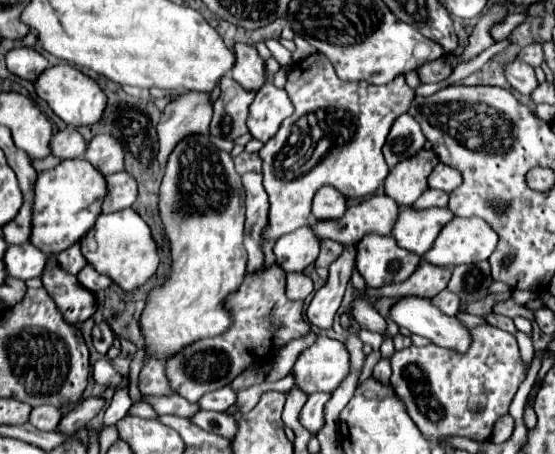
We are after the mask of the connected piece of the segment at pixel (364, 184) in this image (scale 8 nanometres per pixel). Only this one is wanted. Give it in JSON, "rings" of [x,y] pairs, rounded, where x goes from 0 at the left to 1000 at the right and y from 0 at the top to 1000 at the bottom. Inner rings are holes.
{"rings":[[[577,115],[526,141],[526,150],[519,154],[519,181],[512,198],[519,203],[530,229],[530,247],[508,269],[508,286],[501,286],[501,295],[486,313],[479,313],[479,322],[468,330],[468,344],[476,352],[476,366],[472,366],[476,414],[486,432],[486,489],[476,511],[476,524],[479,524],[476,529],[476,568],[479,568],[476,590],[490,586],[497,573],[490,559],[494,533],[508,515],[519,515],[555,493],[562,432],[569,427],[573,414],[595,405],[609,414],[623,436],[663,436],[681,419],[681,410],[692,401],[699,383],[699,366],[688,344],[688,322],[695,313],[699,286],[706,282],[717,256],[739,242],[739,225],[750,211],[746,194],[732,185],[728,163],[721,163],[717,172],[710,172],[706,181],[692,189],[613,176],[598,141]]]}

